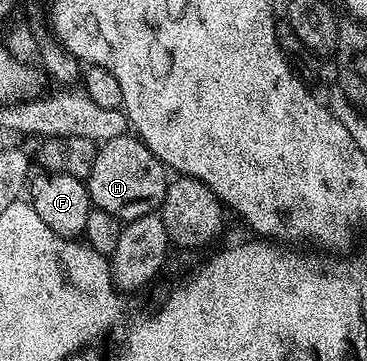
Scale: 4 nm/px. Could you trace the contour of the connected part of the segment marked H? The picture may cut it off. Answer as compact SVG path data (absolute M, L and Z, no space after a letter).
M125 135L103 142L97 148L94 167L86 178L88 198L95 208L110 211L121 223L138 219L147 213L156 213L166 199L170 180L169 170L135 135Z

